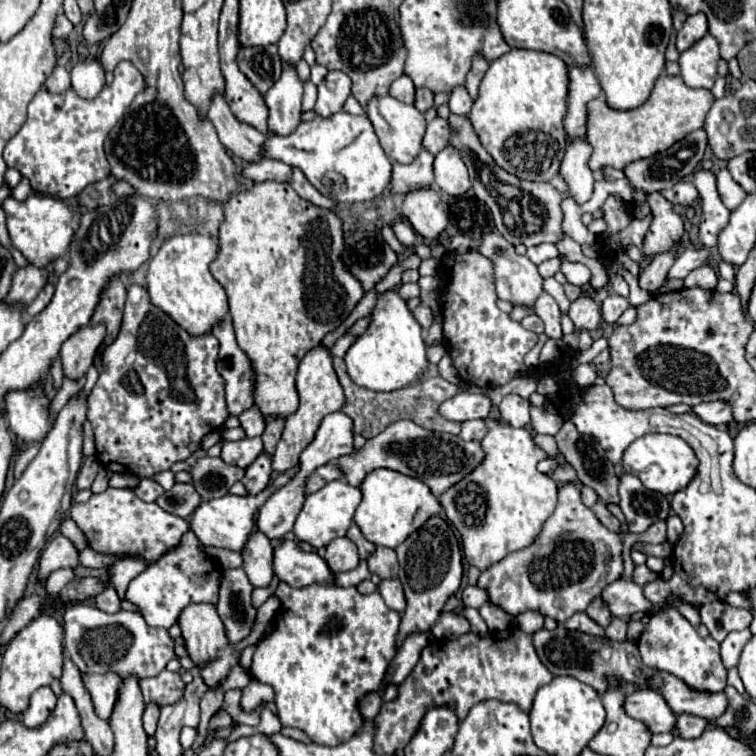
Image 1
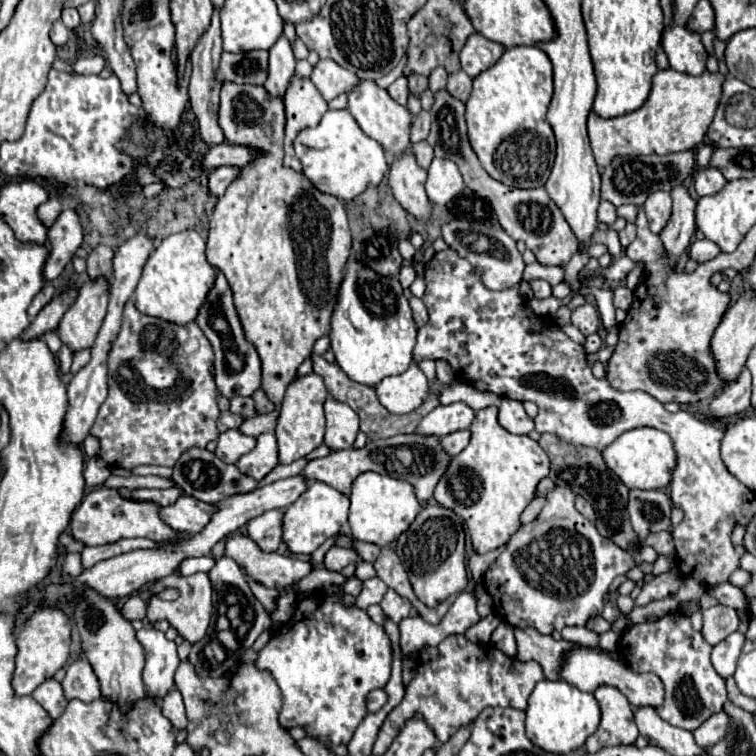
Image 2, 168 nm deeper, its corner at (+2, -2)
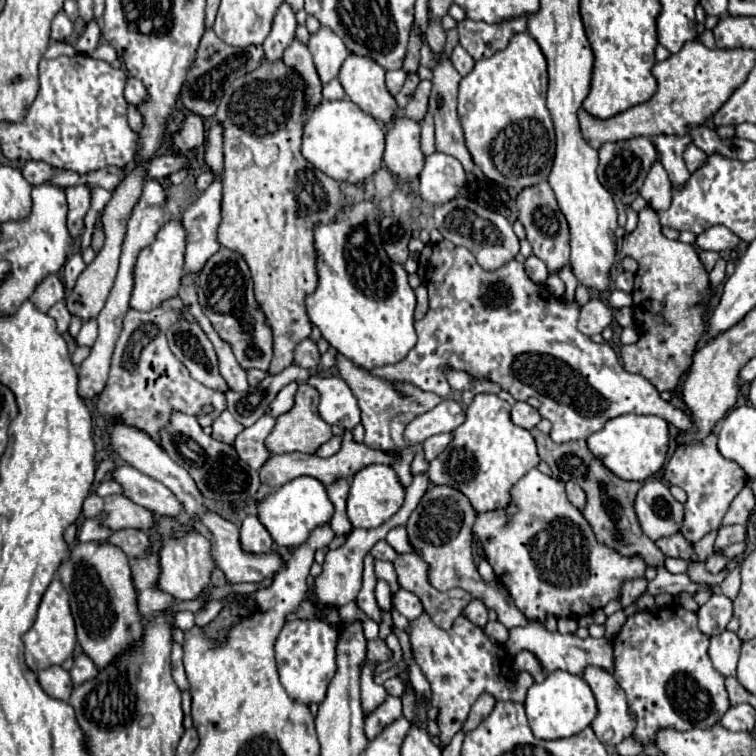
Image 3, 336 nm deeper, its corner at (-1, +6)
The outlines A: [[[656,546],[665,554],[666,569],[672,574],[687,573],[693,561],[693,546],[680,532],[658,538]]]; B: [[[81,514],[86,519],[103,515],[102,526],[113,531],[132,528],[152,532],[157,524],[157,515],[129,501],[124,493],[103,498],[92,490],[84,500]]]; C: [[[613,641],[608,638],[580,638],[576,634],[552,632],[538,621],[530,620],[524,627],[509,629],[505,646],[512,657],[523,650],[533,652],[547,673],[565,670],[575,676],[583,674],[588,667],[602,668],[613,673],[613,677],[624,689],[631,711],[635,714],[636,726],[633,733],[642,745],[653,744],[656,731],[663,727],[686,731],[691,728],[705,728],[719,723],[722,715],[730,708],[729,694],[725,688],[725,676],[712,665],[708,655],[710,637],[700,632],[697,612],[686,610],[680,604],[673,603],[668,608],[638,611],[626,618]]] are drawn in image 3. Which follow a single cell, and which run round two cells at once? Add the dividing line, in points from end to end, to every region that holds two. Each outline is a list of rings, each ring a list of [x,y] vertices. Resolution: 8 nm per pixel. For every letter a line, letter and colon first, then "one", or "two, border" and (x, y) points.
A: two, border (665, 557), (679, 557), (692, 559)
B: one
C: two, border (612, 641), (612, 657), (613, 672)

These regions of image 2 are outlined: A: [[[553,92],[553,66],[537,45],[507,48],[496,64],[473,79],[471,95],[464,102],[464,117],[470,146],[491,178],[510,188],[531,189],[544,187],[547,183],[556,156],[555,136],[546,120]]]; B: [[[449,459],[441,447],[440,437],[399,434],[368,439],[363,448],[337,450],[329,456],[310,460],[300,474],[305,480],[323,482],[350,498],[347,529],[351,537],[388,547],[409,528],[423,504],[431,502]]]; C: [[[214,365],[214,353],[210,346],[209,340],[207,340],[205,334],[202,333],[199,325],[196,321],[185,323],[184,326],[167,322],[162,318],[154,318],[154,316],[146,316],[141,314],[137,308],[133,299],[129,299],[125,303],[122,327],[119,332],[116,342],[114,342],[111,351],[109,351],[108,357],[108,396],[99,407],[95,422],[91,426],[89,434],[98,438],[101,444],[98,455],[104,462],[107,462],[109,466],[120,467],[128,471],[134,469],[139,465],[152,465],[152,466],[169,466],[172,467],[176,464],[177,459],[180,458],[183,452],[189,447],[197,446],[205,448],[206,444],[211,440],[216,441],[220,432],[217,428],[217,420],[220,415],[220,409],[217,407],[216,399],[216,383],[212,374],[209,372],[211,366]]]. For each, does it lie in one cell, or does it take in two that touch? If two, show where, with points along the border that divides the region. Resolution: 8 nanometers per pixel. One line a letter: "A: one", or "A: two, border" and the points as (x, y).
A: one
B: two, border (349, 496), (352, 482), (363, 471), (370, 470), (406, 481), (422, 504)
C: one

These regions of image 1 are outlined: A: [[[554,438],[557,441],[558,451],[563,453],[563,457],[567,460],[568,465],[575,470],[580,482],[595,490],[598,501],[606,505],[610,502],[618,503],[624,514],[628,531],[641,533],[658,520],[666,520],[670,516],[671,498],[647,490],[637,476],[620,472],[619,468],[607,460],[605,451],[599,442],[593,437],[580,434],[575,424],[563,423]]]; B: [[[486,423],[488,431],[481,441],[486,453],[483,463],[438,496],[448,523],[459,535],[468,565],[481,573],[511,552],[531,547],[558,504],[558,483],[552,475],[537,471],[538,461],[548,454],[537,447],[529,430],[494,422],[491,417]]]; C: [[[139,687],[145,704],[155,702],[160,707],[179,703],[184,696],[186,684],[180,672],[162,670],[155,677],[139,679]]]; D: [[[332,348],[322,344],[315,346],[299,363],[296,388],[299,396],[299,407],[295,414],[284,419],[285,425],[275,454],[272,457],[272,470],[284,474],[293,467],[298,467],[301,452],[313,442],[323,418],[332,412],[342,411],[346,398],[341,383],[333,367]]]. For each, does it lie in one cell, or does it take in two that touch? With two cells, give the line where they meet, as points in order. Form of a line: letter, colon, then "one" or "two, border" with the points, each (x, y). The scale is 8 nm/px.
A: two, border (619, 471), (617, 485), (618, 502)
B: one
C: one
D: one

